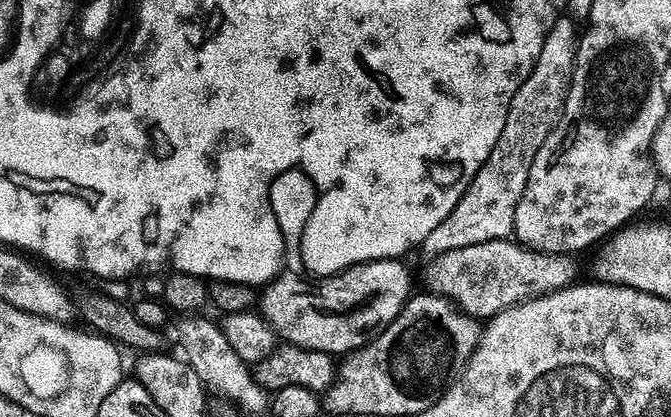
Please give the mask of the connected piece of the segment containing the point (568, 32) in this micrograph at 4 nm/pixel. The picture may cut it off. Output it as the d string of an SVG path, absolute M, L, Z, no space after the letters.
M561 15L542 42L542 54L534 62L534 70L522 82L518 94L514 94L510 110L506 114L506 126L490 150L490 158L482 162L478 174L466 186L458 206L426 234L422 252L428 258L446 254L448 250L462 250L462 246L474 246L478 242L502 240L513 235L514 210L526 190L530 178L530 166L534 166L534 154L546 142L546 138L560 121L564 112L564 103L568 97L568 85L572 82L572 65L576 63L576 45L578 43L577 21L571 15Z

